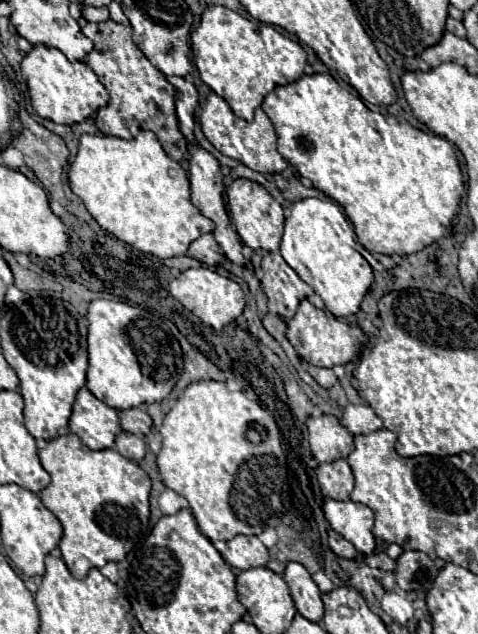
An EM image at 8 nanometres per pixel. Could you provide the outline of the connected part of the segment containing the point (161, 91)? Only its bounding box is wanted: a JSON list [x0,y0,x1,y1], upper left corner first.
[82,19,188,161]

